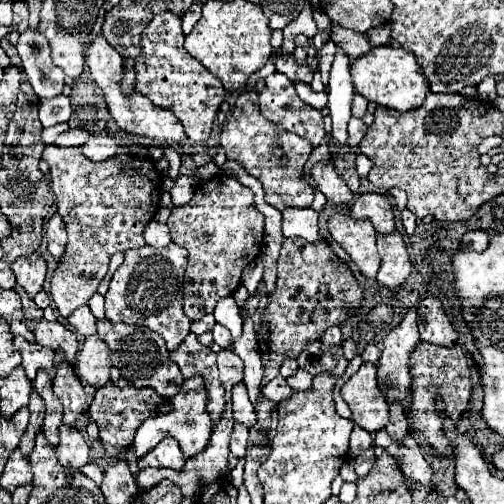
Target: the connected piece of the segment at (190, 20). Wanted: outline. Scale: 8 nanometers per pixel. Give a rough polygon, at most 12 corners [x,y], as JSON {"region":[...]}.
{"region":[[193,3],[183,15],[183,33],[189,35],[201,19],[201,5]]}

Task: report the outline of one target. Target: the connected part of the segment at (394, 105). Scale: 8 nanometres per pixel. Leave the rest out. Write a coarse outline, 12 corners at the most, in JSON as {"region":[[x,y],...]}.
{"region":[[375,47],[353,61],[355,93],[411,111],[429,91],[403,47]]}

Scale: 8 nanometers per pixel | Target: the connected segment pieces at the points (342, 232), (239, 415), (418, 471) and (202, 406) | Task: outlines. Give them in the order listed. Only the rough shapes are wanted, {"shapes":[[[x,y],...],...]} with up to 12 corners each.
{"shapes":[[[329,217],[333,239],[367,279],[379,271],[369,219]],[[245,383],[233,387],[233,417],[247,427],[257,421]],[[385,429],[375,443],[397,459],[405,477],[431,487],[433,469],[411,435],[399,443]],[[193,375],[171,399],[169,413],[141,423],[139,459],[163,438],[185,457],[207,447],[213,421],[203,377]]]}

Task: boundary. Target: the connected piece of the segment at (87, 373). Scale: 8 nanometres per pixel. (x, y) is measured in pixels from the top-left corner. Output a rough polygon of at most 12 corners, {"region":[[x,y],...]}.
{"region":[[89,335],[75,359],[75,373],[93,387],[109,381],[109,347]]}

